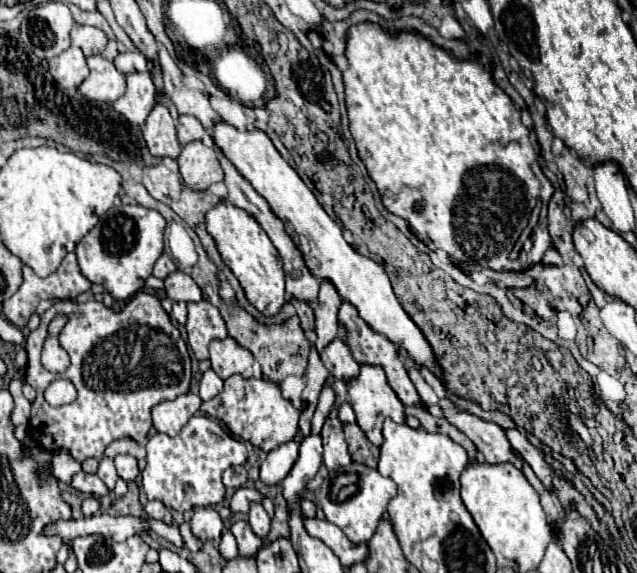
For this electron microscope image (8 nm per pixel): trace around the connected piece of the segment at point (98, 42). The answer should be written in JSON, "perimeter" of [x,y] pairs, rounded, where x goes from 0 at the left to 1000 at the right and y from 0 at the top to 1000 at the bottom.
{"perimeter":[[[118,42],[111,52],[111,73],[115,80],[124,80],[133,98],[149,98],[165,87],[168,63],[155,49]]]}

